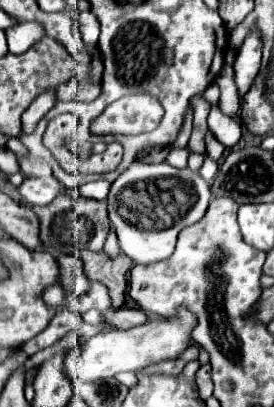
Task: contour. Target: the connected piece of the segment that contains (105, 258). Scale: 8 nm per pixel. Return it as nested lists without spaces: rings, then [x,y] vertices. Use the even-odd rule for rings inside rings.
[[[82,250],[82,262],[84,262],[86,276],[90,280],[102,282],[110,290],[112,306],[124,306],[126,304],[126,278],[134,262],[124,252],[120,252],[116,258],[110,258],[104,250],[100,252]]]

